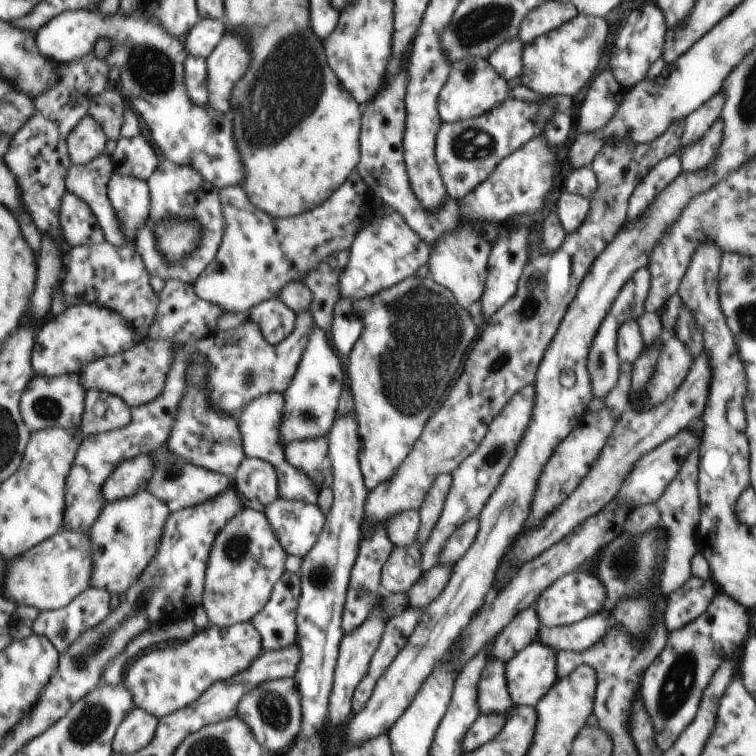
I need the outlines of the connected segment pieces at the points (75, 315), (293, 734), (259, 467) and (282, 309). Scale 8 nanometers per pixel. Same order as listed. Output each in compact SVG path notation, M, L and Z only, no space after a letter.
M78 304L78 306L69 306L62 314L47 318L38 328L38 337L35 341L35 348L32 349L32 367L35 368L35 374L54 378L54 376L63 376L64 374L79 374L79 372L90 362L96 361L100 357L118 354L130 350L136 346L136 334L132 332L132 326L114 310L96 306L96 304Z
M294 678L272 679L258 684L254 690L250 690L244 698L240 698L238 703L237 715L254 734L255 739L260 743L265 754L274 754L282 752L286 746L294 745L301 729L301 696Z
M244 457L232 478L232 487L244 507L257 511L263 511L279 497L275 468L256 457Z
M279 298L260 302L249 310L249 319L260 326L266 341L277 345L294 332L296 313Z

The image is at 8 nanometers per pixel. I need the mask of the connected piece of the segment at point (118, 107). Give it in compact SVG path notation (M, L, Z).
M110 86L93 97L88 114L103 127L110 140L116 140L122 133L124 109L123 94Z

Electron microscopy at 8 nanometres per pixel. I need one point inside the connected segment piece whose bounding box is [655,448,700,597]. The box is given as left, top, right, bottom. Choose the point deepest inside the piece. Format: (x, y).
(678, 506)

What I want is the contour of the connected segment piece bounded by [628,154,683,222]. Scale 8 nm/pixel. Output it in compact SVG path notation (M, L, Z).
M678 154L670 155L658 162L632 192L628 221L634 220L636 222L648 210L648 206L656 200L656 196L671 182L674 182L682 172L682 164Z

